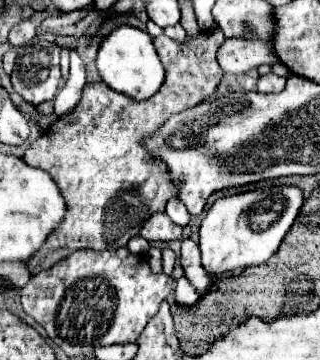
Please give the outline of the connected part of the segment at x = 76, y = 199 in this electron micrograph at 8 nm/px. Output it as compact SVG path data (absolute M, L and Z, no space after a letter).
M219 27L213 31L199 31L199 35L193 39L185 37L183 43L169 39L167 35L155 37L153 45L165 67L165 81L155 95L151 95L147 101L135 101L123 93L111 91L111 87L105 81L87 83L83 89L83 103L79 101L79 105L71 113L61 115L37 141L31 143L23 159L33 167L45 169L55 179L69 207L61 227L45 241L45 245L35 253L35 257L29 259L33 275L53 267L57 261L65 259L69 253L77 249L111 249L113 251L113 249L125 247L127 241L139 233L143 223L153 213L165 211L165 203L177 197L177 191L179 191L177 181L173 181L167 165L163 165L159 157L147 151L147 147L143 145L143 139L157 133L171 115L187 111L207 101L207 97L215 93L217 85L223 79L223 69L217 63L217 51L219 51L219 45L223 45L223 41L225 41L225 35Z

